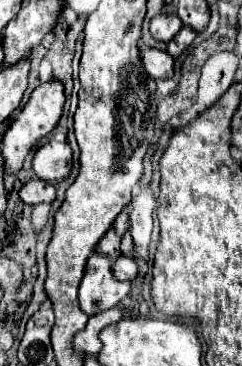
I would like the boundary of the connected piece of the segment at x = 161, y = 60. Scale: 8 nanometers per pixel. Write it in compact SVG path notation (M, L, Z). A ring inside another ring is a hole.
M150 47L150 49L142 49L140 51L142 55L142 63L144 63L144 69L146 73L152 77L152 79L164 79L164 77L172 77L172 67L174 67L174 59L162 51L162 49L156 49L156 47Z

